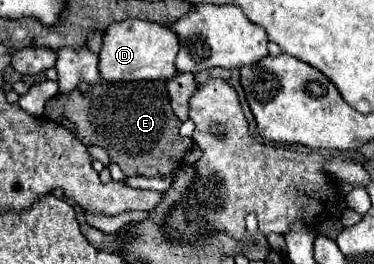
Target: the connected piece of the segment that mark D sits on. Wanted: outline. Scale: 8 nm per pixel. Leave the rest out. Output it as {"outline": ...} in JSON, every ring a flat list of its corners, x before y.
{"outline":[[126,19,122,23,112,23,102,37,102,51,98,55,98,67,106,81,136,81,136,79,172,79,178,69,174,59,180,51,180,41,174,31,150,23]]}

